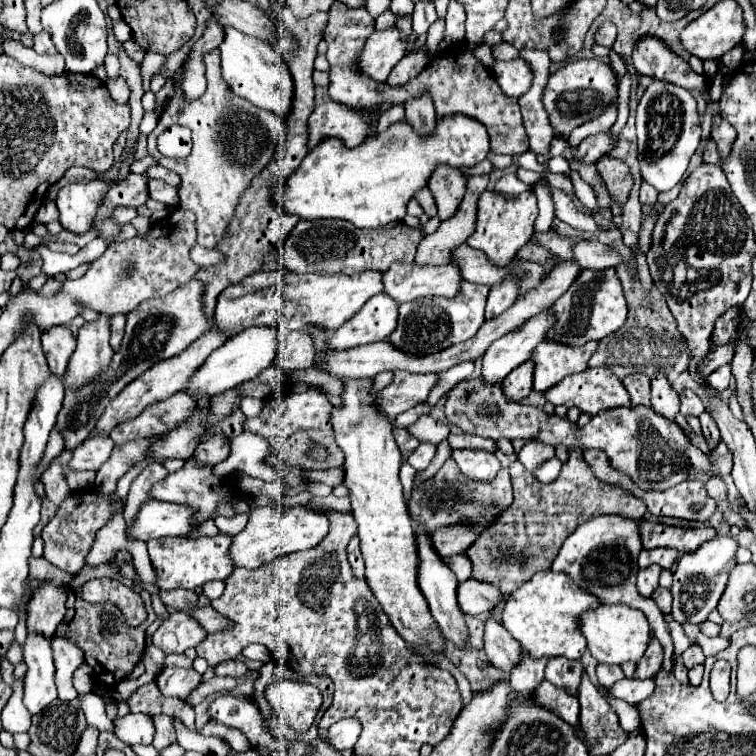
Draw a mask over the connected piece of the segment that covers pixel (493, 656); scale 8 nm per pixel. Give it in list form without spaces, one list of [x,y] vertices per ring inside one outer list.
[[[490,615],[486,621],[484,649],[486,649],[490,665],[494,665],[506,673],[510,673],[518,665],[520,655],[522,655],[518,641],[498,621],[494,621],[494,615]]]

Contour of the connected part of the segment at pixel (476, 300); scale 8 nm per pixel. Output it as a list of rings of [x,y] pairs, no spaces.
[[[462,281],[458,295],[454,299],[418,297],[414,301],[402,303],[400,315],[398,315],[398,327],[388,335],[388,343],[392,343],[396,349],[410,355],[430,355],[430,353],[448,349],[456,343],[462,343],[474,337],[476,331],[486,321],[484,317],[486,297],[488,297],[486,285],[474,285],[474,283]]]

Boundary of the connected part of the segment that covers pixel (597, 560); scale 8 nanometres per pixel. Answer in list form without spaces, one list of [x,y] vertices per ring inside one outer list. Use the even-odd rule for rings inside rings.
[[[602,515],[582,523],[560,547],[552,571],[566,573],[582,591],[594,595],[600,603],[624,603],[634,609],[644,611],[654,637],[660,641],[664,651],[662,668],[667,673],[673,672],[674,645],[670,637],[670,627],[660,609],[652,599],[644,599],[636,591],[636,573],[638,573],[638,555],[642,543],[638,539],[638,521],[618,519],[618,515]]]

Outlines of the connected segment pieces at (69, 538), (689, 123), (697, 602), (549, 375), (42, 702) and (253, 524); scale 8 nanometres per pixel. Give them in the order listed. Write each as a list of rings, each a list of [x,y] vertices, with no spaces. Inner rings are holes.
[[[94,489],[82,491],[82,493],[72,493],[62,507],[58,509],[56,517],[44,527],[42,539],[44,539],[44,559],[56,565],[58,569],[64,569],[68,573],[78,573],[84,567],[84,557],[88,555],[96,531],[106,525],[106,521],[112,517],[116,509],[122,507],[122,501],[112,505],[112,495],[108,499],[100,499]]]
[[[654,81],[644,91],[638,103],[636,131],[640,177],[650,183],[658,193],[670,191],[682,181],[688,161],[700,145],[700,115],[696,111],[696,101],[692,93],[674,83]]]
[[[714,537],[712,541],[704,543],[698,551],[694,551],[694,555],[684,555],[678,561],[672,585],[672,597],[674,597],[672,617],[676,623],[700,625],[708,619],[708,613],[716,607],[718,599],[722,597],[728,571],[736,565],[734,553],[736,553],[736,541],[732,537]]]
[[[542,341],[534,347],[530,361],[534,363],[534,391],[546,393],[572,373],[586,371],[590,355],[596,351],[598,341],[590,341],[582,347],[566,347],[554,341]]]
[[[28,635],[24,647],[24,661],[28,665],[24,683],[24,705],[28,707],[30,715],[36,715],[56,699],[50,641],[42,639],[40,635]]]
[[[256,507],[250,511],[250,519],[244,531],[232,537],[230,559],[234,567],[256,569],[264,563],[274,561],[276,557],[318,545],[326,537],[326,531],[328,531],[326,515],[318,515],[306,507],[290,507],[282,511],[272,507]]]

